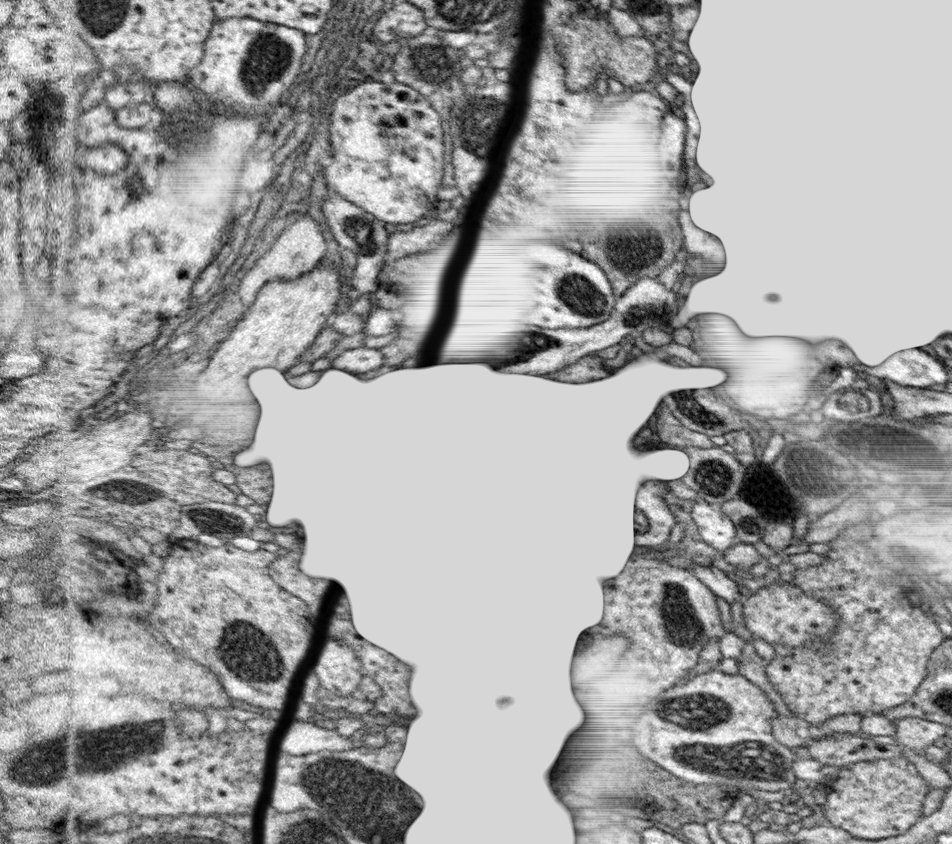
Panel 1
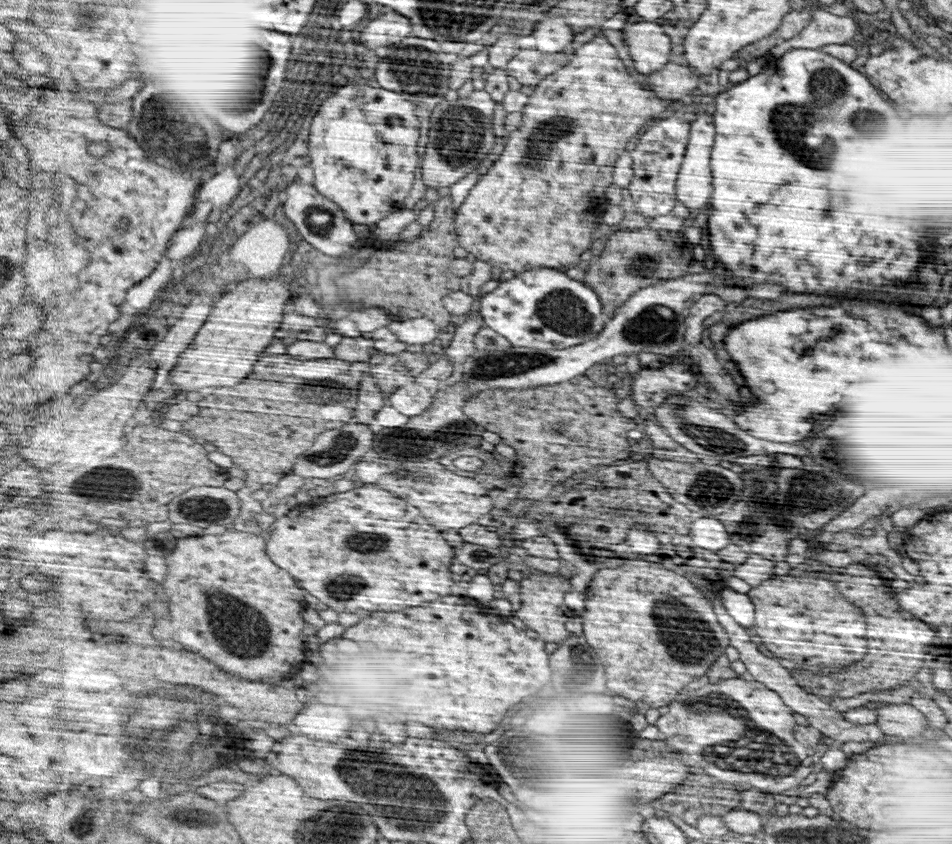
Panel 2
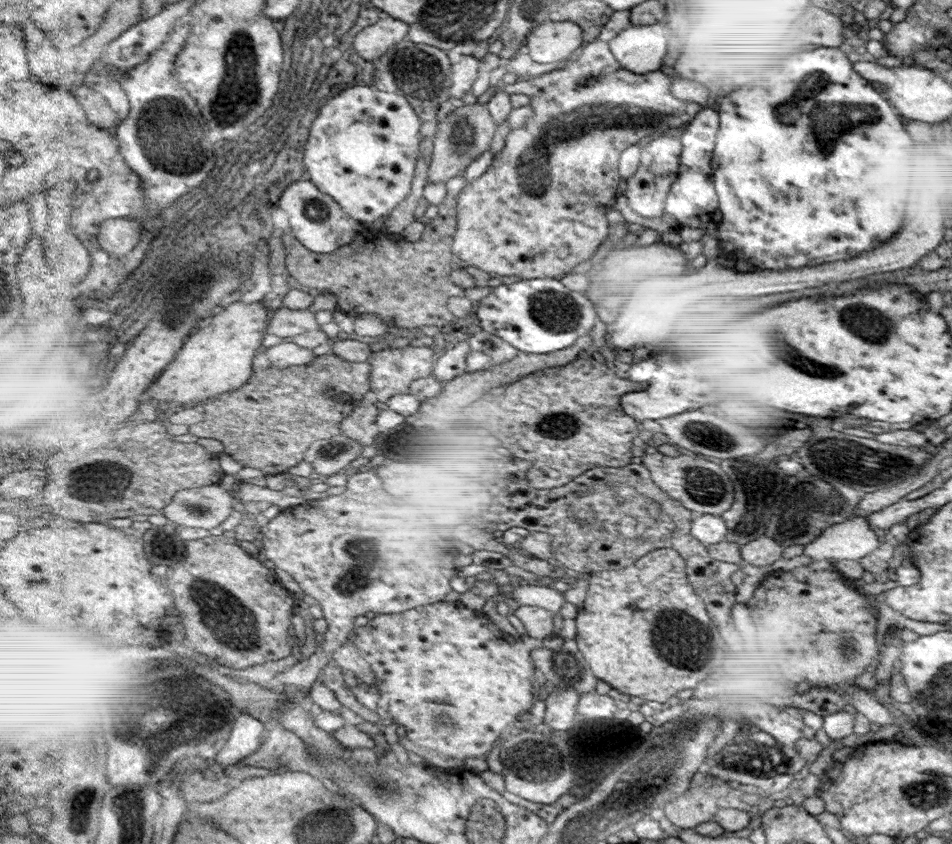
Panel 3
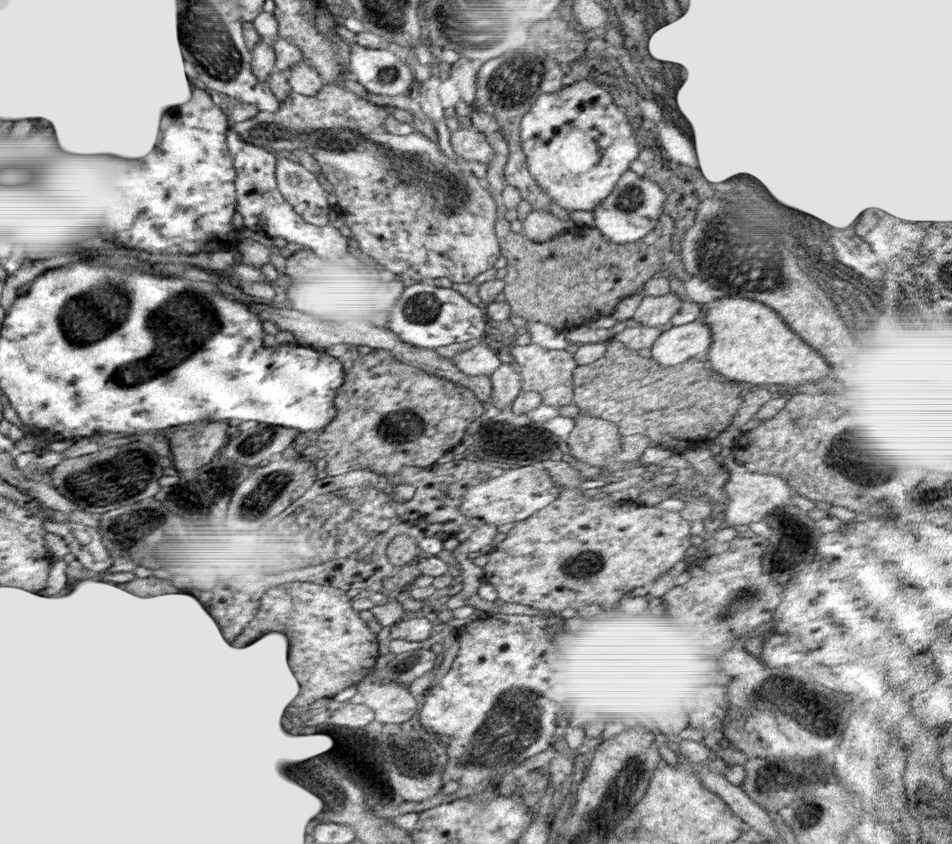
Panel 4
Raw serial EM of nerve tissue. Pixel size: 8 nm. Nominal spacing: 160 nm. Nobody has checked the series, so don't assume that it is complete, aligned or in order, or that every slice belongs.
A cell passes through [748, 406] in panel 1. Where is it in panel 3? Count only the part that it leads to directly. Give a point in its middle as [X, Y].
[882, 351]

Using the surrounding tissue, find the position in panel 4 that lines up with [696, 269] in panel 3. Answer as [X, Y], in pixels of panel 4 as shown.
[267, 265]

